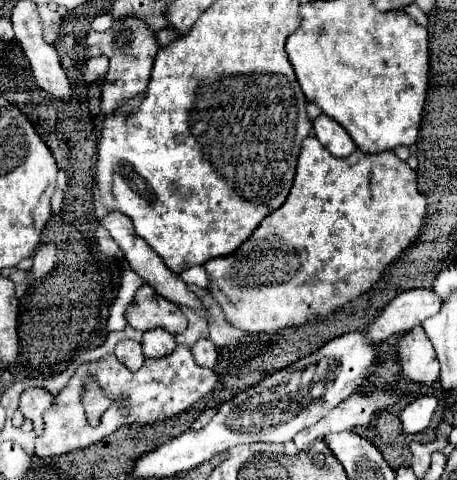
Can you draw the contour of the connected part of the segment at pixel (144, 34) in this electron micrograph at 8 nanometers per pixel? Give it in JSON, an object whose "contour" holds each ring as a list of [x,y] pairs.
{"contour":[[[127,18],[127,20],[115,20],[113,26],[107,32],[95,32],[90,29],[86,39],[87,47],[98,47],[103,50],[103,54],[111,60],[109,72],[105,76],[103,84],[103,98],[101,98],[101,112],[105,116],[115,114],[115,110],[129,98],[135,98],[141,94],[147,84],[149,84],[149,74],[153,68],[155,54],[159,50],[155,34],[137,18]]]}

